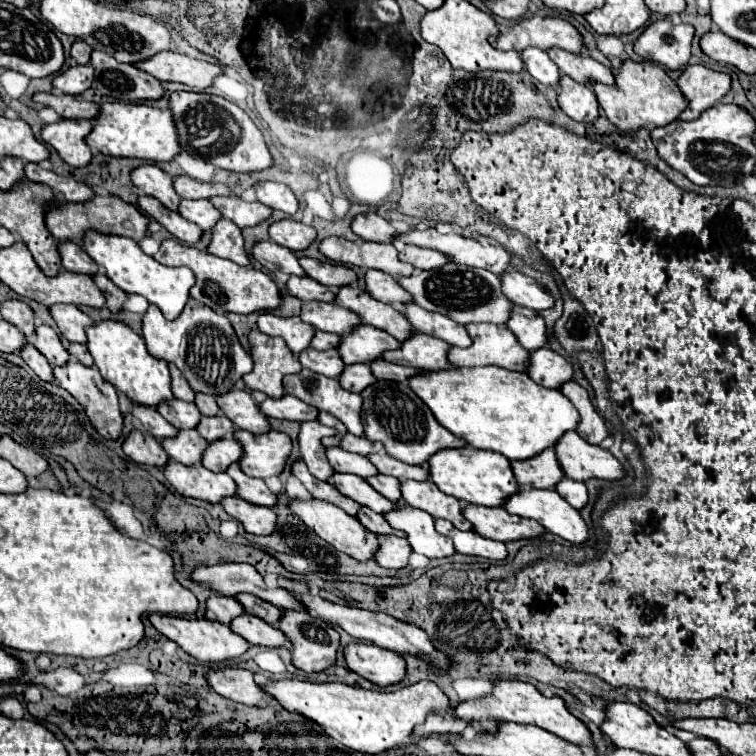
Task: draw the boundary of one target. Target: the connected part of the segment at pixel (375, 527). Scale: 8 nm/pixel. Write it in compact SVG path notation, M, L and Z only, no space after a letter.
M361 507L357 519L361 521L363 527L367 527L369 531L373 531L373 533L377 533L377 535L397 535L397 537L405 537L405 533L393 529L393 527L387 523L385 515L379 515L379 513L375 513L375 511L369 511L367 507Z

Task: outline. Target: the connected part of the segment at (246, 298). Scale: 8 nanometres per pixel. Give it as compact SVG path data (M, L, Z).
M167 239L161 243L159 253L155 259L169 267L189 267L195 273L195 287L191 291L191 297L207 307L211 307L217 313L255 313L255 311L275 311L281 307L281 291L275 285L275 281L265 275L263 271L255 267L241 267L229 259L215 257L207 251L199 251L191 245L179 243L175 239Z

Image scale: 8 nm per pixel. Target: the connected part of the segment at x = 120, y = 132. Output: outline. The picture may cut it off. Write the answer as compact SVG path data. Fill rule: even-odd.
M105 103L101 105L101 115L93 125L89 139L85 139L95 153L109 157L131 157L155 163L173 161L183 149L177 139L177 127L173 113L169 109L155 109L145 103Z

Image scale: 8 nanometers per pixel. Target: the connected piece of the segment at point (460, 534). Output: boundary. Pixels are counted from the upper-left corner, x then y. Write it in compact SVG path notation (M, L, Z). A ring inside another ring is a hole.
M435 519L435 529L443 535L449 535L459 553L477 555L477 557L485 557L485 559L493 559L493 561L503 561L507 557L507 545L505 543L485 539L485 537L477 535L475 531L461 531L445 519Z

